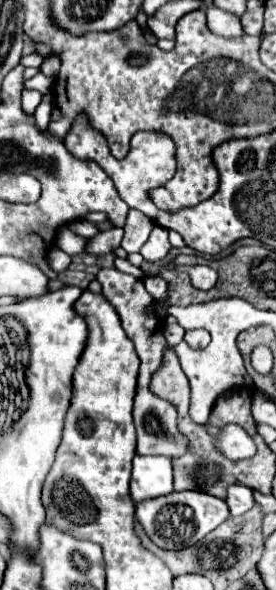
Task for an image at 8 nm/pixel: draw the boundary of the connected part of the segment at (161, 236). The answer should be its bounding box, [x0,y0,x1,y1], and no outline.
[140,227,170,263]

